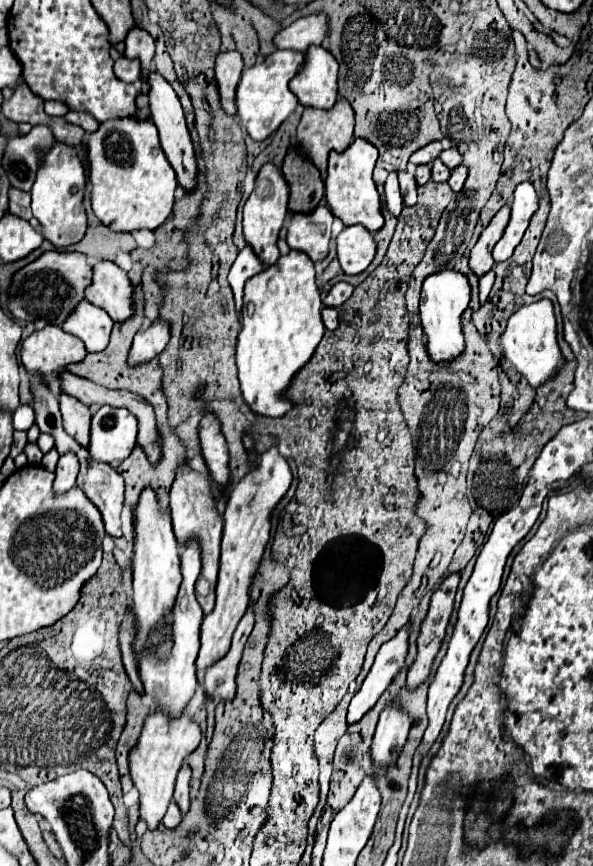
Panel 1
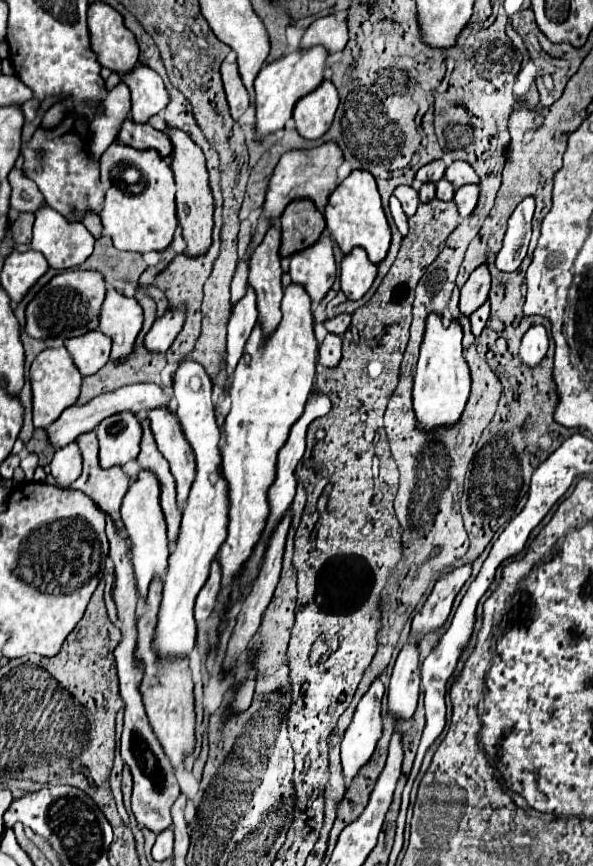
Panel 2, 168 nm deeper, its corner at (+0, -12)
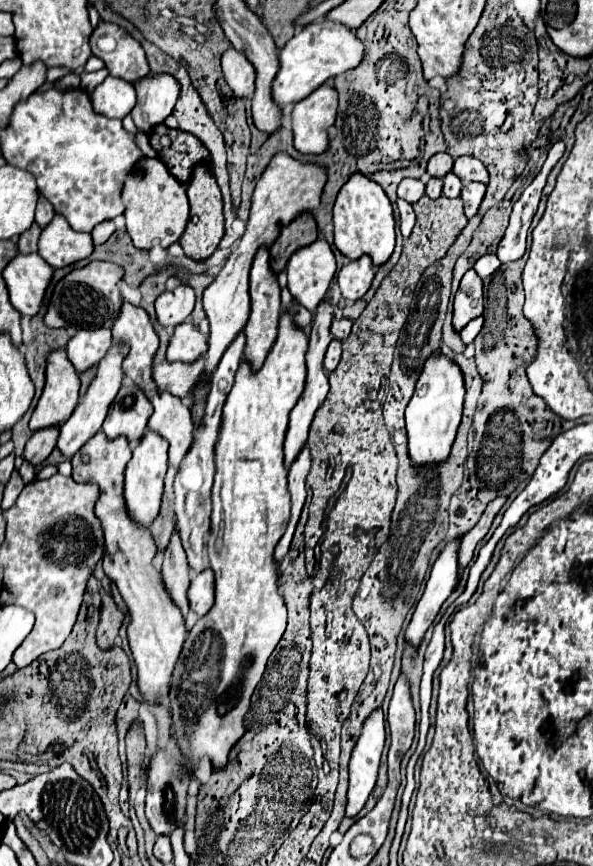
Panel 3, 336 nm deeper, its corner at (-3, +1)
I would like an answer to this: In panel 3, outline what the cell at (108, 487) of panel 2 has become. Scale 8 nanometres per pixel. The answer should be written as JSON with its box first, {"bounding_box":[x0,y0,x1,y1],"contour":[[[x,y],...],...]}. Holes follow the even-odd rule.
{"bounding_box":[71,431,189,705],"contour":[[[99,431],[95,433],[85,447],[79,449],[77,455],[73,455],[71,463],[73,463],[73,479],[75,481],[93,481],[99,485],[101,489],[101,497],[95,505],[95,515],[101,519],[103,531],[105,531],[105,559],[103,559],[103,569],[107,573],[107,577],[111,577],[123,597],[123,601],[129,607],[129,617],[131,623],[127,627],[127,637],[129,637],[129,645],[131,645],[131,653],[137,665],[137,685],[141,695],[145,697],[145,701],[149,705],[159,705],[159,701],[163,697],[169,695],[169,681],[173,675],[173,669],[177,665],[177,659],[181,655],[185,637],[189,633],[185,619],[181,615],[181,611],[177,609],[177,605],[173,605],[173,599],[169,597],[169,591],[165,589],[165,583],[161,583],[161,573],[155,569],[153,565],[153,557],[157,555],[157,543],[153,541],[151,533],[147,529],[137,527],[127,511],[125,511],[125,501],[123,501],[123,473],[125,473],[125,465],[129,463],[131,457],[131,449],[125,437],[117,437],[115,441],[107,441],[105,433]]]}

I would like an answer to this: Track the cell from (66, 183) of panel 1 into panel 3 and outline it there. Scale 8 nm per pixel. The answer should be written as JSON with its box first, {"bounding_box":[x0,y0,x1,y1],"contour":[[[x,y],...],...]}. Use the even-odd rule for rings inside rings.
{"bounding_box":[39,213,93,267],"contour":[[[55,213],[53,221],[41,231],[39,255],[51,267],[65,267],[93,253],[91,233],[77,233],[67,221]]]}

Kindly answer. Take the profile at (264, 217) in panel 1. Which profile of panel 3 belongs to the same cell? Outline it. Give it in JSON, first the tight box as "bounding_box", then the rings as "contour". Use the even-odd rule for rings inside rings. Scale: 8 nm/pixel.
{"bounding_box":[243,247,281,369],"contour":[[[261,247],[257,251],[257,257],[251,267],[251,281],[249,281],[249,293],[251,293],[251,317],[245,325],[245,335],[247,335],[247,345],[243,351],[243,357],[251,363],[253,369],[261,369],[269,349],[275,343],[277,337],[277,325],[279,325],[279,315],[281,315],[281,287],[277,281],[277,275],[273,269],[269,269],[269,249]]]}

